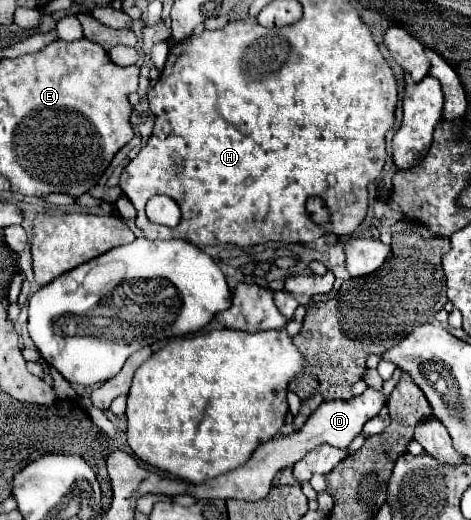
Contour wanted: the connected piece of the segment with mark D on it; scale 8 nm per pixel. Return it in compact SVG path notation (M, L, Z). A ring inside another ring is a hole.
M366 389L362 395L358 395L356 399L350 401L328 401L322 403L318 407L318 411L314 411L308 419L308 423L304 425L302 431L290 433L288 437L276 437L270 443L264 443L262 447L256 449L256 453L238 469L228 471L224 475L218 475L210 481L204 481L200 485L188 485L186 495L194 497L194 499L244 499L244 501L260 501L268 495L268 491L272 489L272 481L276 477L278 471L282 471L284 467L294 465L298 459L304 457L306 451L318 447L320 443L328 443L332 447L348 447L352 443L352 439L362 431L364 423L372 417L376 417L380 413L380 409L384 407L384 395L382 391L376 389Z

